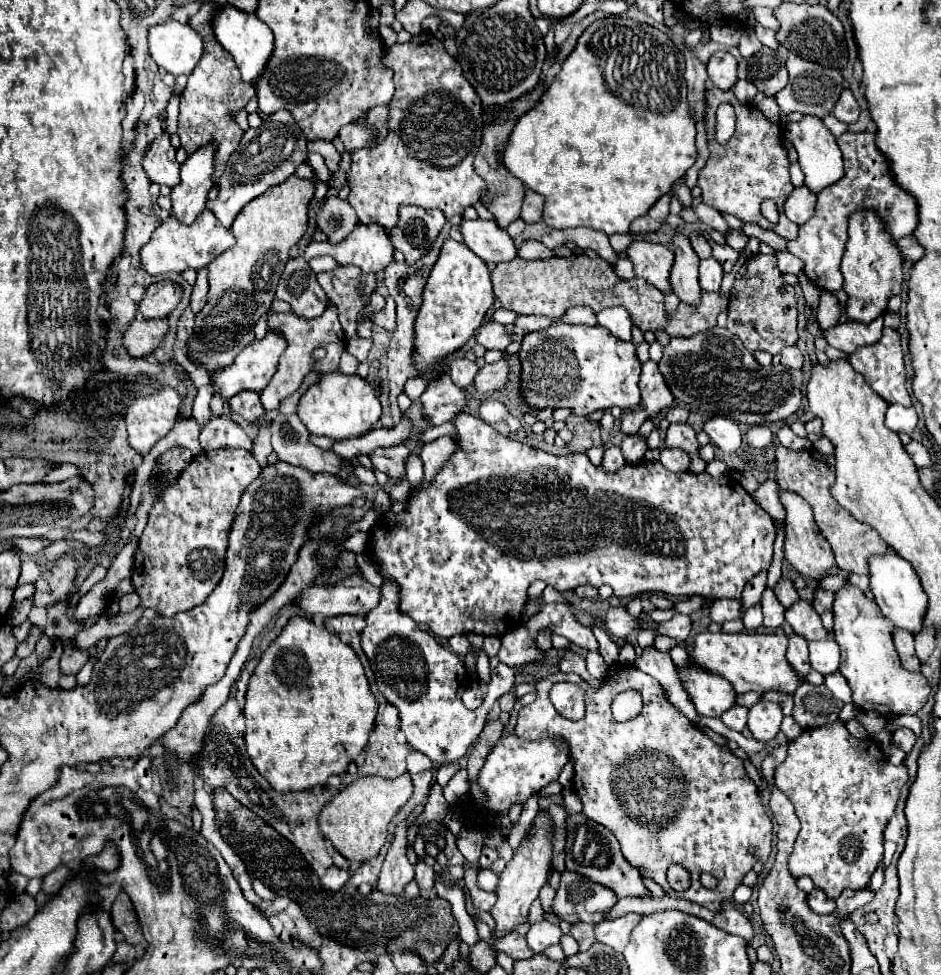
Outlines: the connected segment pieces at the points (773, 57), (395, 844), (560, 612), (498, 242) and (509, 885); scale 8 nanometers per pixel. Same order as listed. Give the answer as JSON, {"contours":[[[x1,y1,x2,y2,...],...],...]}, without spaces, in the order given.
{"contours":[[[762,47,748,59,748,81,766,95,776,95,788,83,786,51]],[[402,821,396,825,392,845,386,853,386,859,380,871,378,889,382,893,400,895,402,887,414,879,414,867,406,857,406,845,408,845,408,825,406,821]],[[552,603,546,605,538,615,532,615,524,625,530,629,530,639,536,639,536,633,544,627,552,633,566,637,570,643,584,647,588,651,598,649,598,641,592,635,590,627,582,627,578,619,574,619,574,611,570,611,570,603]],[[462,219,460,233,464,237,464,245,486,263,512,261,516,257,514,241,494,221]],[[542,811,534,823,532,823,532,837,530,841,522,841,518,851,514,853,514,859,506,865,506,869,500,873,500,885,496,889,498,901,492,907,492,917,496,921,496,927,492,931,492,939,502,939,504,935,516,931,518,925,528,923,528,911,530,905,538,899,538,893,542,889,542,885,548,879,548,871,550,871,550,819,546,817,546,811]]]}

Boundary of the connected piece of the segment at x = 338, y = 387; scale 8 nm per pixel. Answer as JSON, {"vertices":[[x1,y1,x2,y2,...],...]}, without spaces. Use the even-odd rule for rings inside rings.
{"vertices":[[340,371,318,373,318,383,310,385,298,401,298,417,312,435,326,435,336,441,360,437,380,419,380,401,376,391,360,375,344,375]]}

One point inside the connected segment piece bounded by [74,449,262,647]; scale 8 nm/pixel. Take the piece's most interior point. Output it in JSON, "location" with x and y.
{"location":[180,559]}

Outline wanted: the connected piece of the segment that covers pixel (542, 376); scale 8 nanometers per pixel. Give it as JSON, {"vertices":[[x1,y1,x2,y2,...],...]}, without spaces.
{"vertices":[[554,325,542,331,526,333,522,339,522,347,518,351,518,359,522,365,522,381,520,395,522,403,532,409,560,409,566,407,574,415,588,415,598,409,634,409,640,403,640,361,636,359,636,347,632,341,616,339,608,329,596,325]]}

